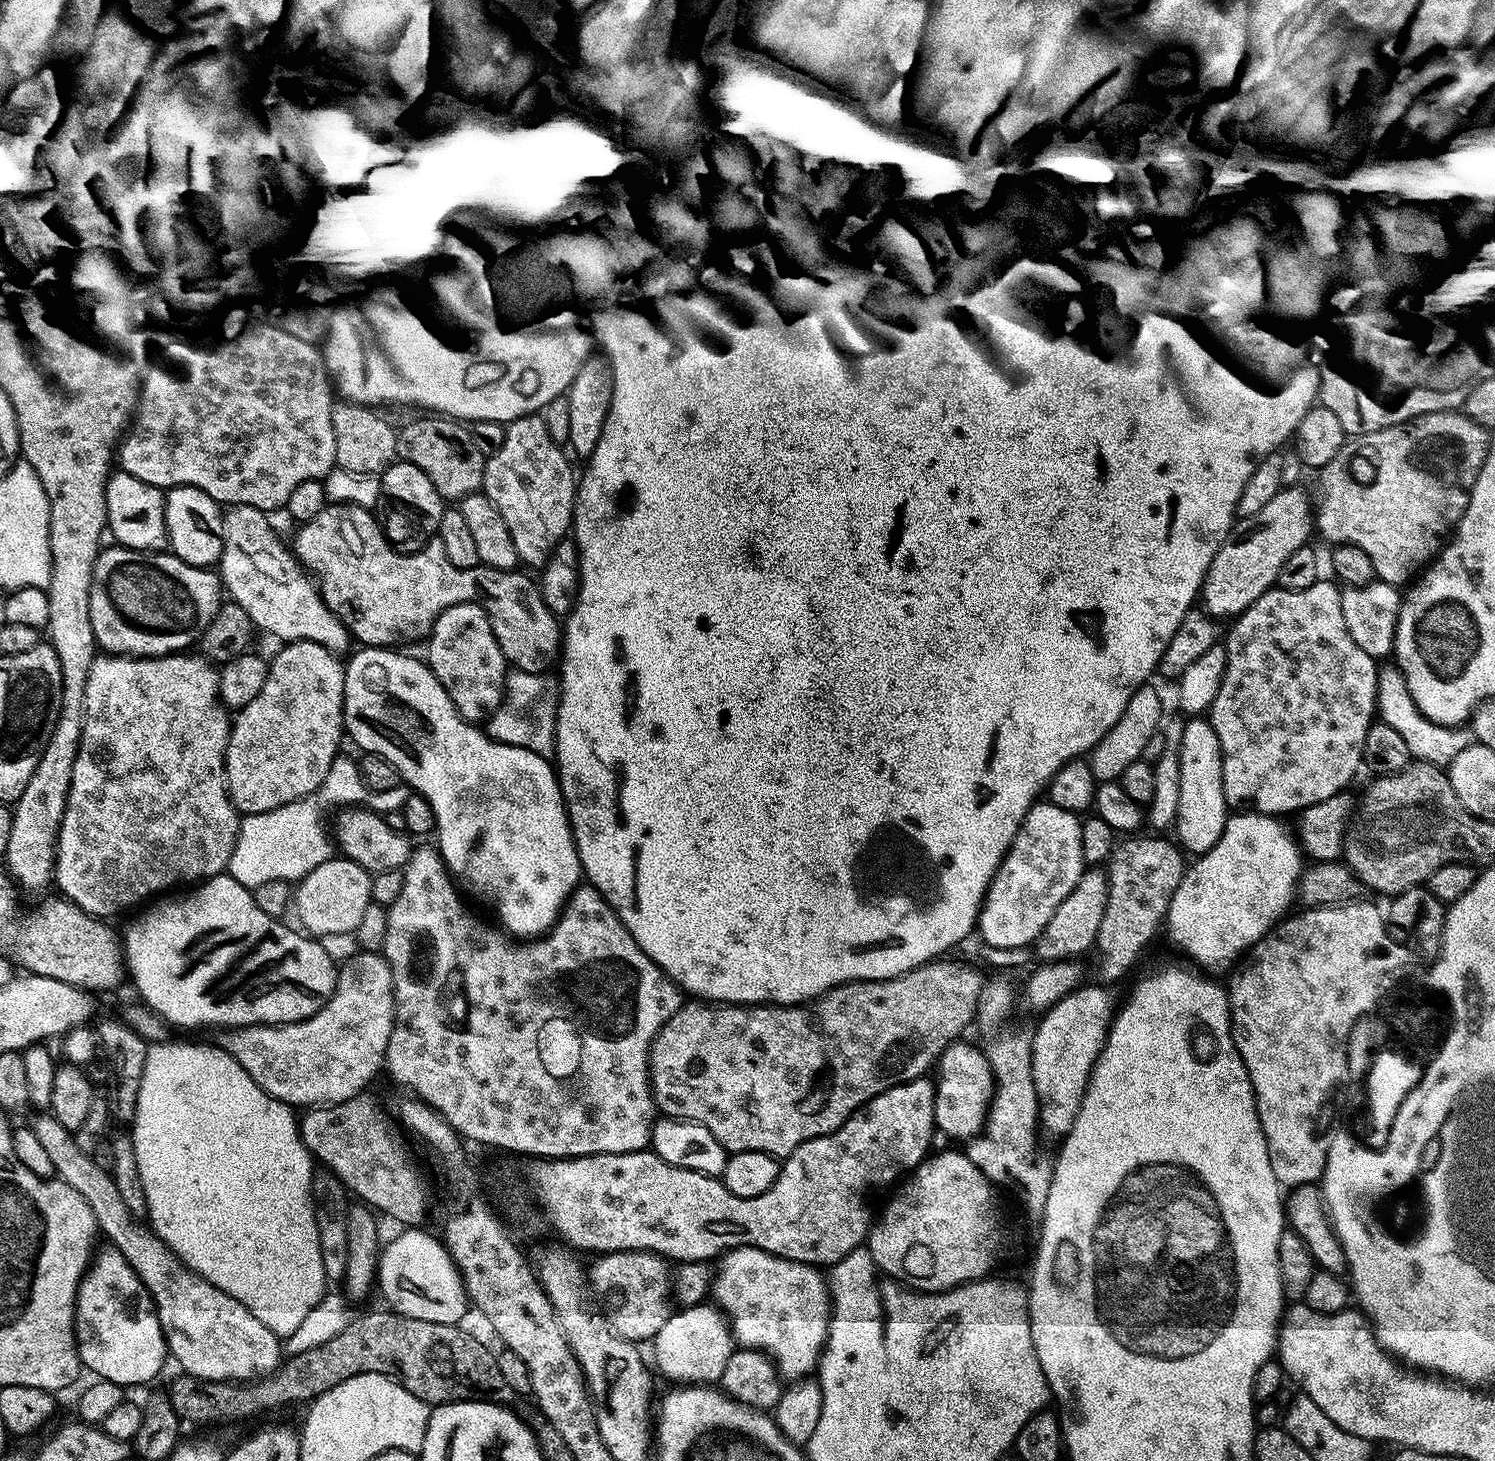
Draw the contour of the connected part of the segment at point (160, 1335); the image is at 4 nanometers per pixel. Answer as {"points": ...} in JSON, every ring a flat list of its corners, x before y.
{"points":[[123,1262,117,1263,117,1268,113,1270,112,1273,109,1274,108,1280,112,1284,91,1284,88,1278,85,1278,80,1281,80,1289,76,1292,76,1342,80,1350,80,1362,81,1365,85,1369,88,1368,93,1373,91,1374,93,1377,99,1378,101,1380,109,1380,110,1382,114,1382,115,1384,119,1384,121,1386,129,1386,128,1384,144,1384,147,1380,152,1380,156,1375,159,1374,160,1371,164,1368,164,1356,169,1355,169,1350,167,1344,164,1342,164,1331,162,1330,162,1326,158,1322,158,1318,156,1317,156,1306,152,1303,152,1296,146,1289,144,1288,143,1282,136,1276,136,1271,130,1267,129,1264,125,1264]]}

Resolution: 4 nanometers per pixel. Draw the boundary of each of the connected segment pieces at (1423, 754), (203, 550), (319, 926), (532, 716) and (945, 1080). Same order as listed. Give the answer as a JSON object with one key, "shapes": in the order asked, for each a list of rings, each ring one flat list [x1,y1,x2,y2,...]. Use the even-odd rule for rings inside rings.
{"shapes":[[[1392,662,1383,663,1376,673,1378,690,1376,691,1376,707,1379,719,1386,725,1392,726,1405,739,1407,749,1413,759,1421,763,1432,764,1446,768,1452,760,1466,750,1466,747,1476,742,1475,733,1468,726,1449,726,1430,722,1410,698,1404,675]],[[182,486,167,489,164,497,166,506,167,547,173,556,196,568,211,569,219,565,224,550,224,512,210,494,197,488]],[[329,858,326,862,322,862,322,866,310,870,310,874,306,874,294,888,294,907,296,906,301,922,305,924,303,927,316,938,344,936,347,932,355,933,359,923,362,922,362,916,366,913,368,904,372,903,372,877,373,873,358,866,358,862,343,858]],[[513,669,504,681,504,698,485,723,485,731,500,744,528,749,539,756,551,757,556,747,558,680,555,675]],[[965,1042,951,1044,940,1055,938,1069,940,1073,934,1076,936,1085,936,1101,934,1114,936,1127,945,1132,952,1140,967,1142,974,1136,981,1135,985,1120,988,1119,988,1105,992,1103,994,1077,987,1055,976,1048,971,1048]]]}

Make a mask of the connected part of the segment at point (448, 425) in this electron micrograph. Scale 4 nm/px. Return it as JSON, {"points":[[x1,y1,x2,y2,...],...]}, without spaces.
{"points":[[430,414,426,420,414,420,396,433,396,455,403,463,418,466,430,482,434,482,434,490,438,490,445,502,458,502,462,497,481,491,484,487,485,457,478,454,472,441,472,433,461,421,445,418,440,414]]}

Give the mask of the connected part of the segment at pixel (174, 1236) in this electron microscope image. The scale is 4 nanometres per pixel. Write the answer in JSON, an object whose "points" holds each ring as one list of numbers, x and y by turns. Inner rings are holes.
{"points":[[156,1042,148,1049,146,1070,142,1074,142,1086,138,1090,136,1118,130,1125,132,1145,138,1158,138,1174,142,1174,142,1186,146,1190,147,1219,150,1221,150,1227,192,1272,206,1278,206,1282,218,1286,218,1290,230,1294,230,1298,242,1302,242,1306,246,1306,246,1310,250,1310,250,1314,254,1314,258,1322,270,1326,276,1336,288,1337,294,1334,306,1314,314,1309,326,1293,326,1277,318,1246,316,1206,312,1203,314,1158,300,1140,297,1113,292,1113,295,1111,281,1100,275,1100,270,1094,263,1092,254,1082,254,1078,250,1078,250,1074,246,1074,246,1070,242,1070,242,1066,238,1066,234,1057,223,1048,211,1048,208,1044,168,1043]]}

